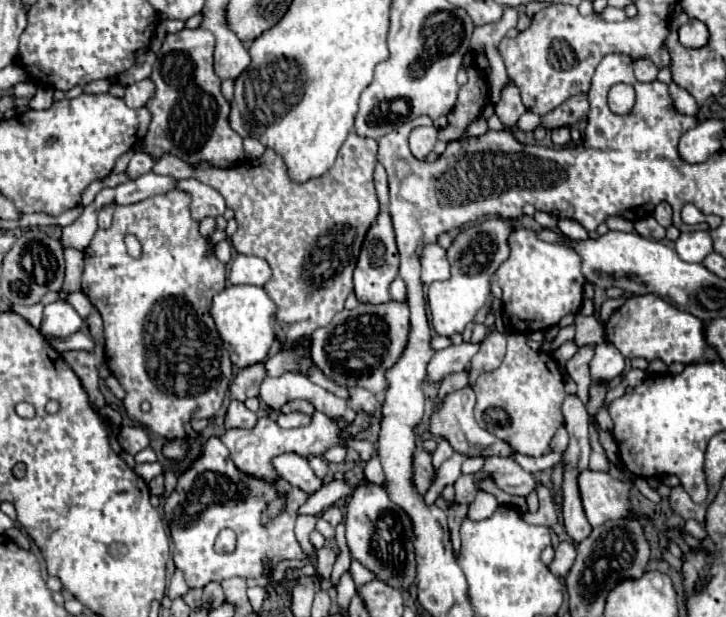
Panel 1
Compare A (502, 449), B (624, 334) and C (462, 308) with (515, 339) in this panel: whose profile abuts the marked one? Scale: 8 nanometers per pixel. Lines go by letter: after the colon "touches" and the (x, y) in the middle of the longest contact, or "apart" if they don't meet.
A: touches (485, 428)
B: apart
C: apart

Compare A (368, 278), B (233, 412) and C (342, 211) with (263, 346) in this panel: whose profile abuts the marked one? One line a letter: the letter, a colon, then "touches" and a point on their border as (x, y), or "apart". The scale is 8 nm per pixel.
A: apart
B: apart
C: touches (275, 312)

